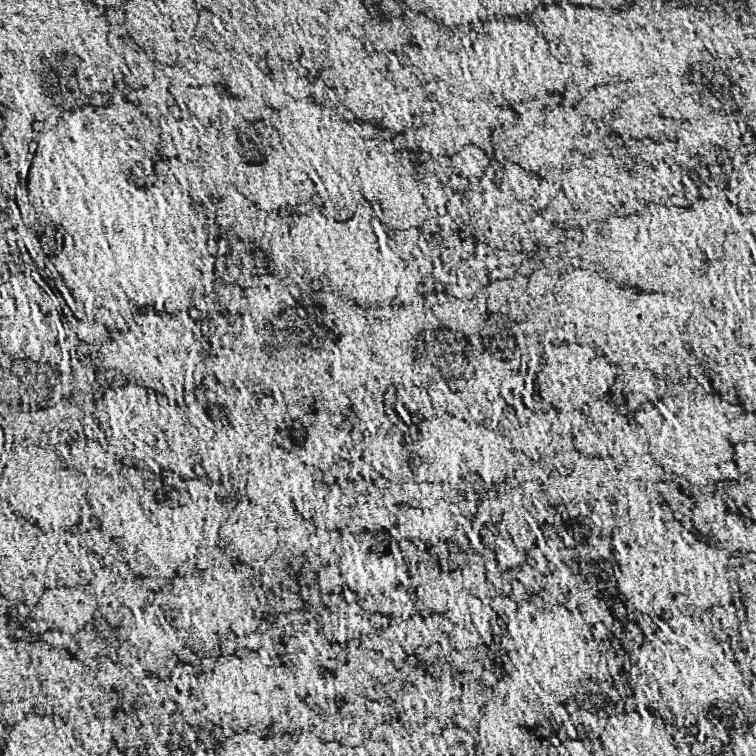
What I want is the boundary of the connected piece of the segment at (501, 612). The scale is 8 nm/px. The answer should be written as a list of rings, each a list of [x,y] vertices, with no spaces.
[[[500,594],[500,596],[494,600],[492,612],[494,612],[496,616],[500,616],[502,620],[506,620],[506,618],[514,616],[514,612],[516,612],[516,604],[514,604],[506,594]]]

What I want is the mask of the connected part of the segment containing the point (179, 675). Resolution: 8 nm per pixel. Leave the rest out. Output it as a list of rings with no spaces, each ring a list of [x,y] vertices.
[[[176,662],[168,676],[168,686],[178,692],[186,692],[194,680],[196,680],[196,670],[192,670],[188,664]]]

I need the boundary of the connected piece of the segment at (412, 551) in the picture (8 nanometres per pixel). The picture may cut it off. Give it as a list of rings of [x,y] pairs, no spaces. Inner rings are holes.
[[[400,540],[400,554],[404,556],[404,562],[408,566],[414,566],[418,560],[420,560],[420,552],[416,550],[416,546],[412,546],[410,542],[406,540]]]

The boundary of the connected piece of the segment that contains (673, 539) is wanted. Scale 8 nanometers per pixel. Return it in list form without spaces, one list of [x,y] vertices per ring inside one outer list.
[[[626,482],[618,490],[614,518],[616,518],[616,528],[612,530],[612,536],[610,536],[610,544],[612,544],[610,562],[614,566],[618,588],[634,606],[634,610],[638,610],[640,614],[648,614],[652,620],[660,620],[668,602],[676,596],[686,596],[692,604],[698,606],[700,612],[708,612],[712,608],[724,608],[734,600],[734,590],[724,576],[724,564],[726,564],[724,554],[718,548],[708,546],[706,542],[700,542],[682,524],[674,522],[658,506],[652,492],[642,482]]]

